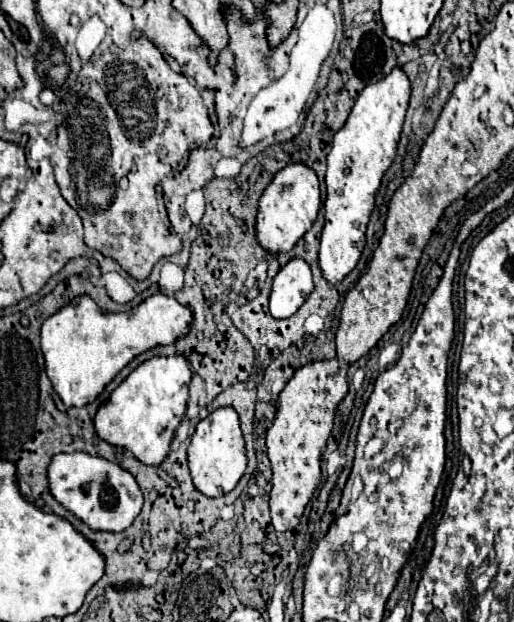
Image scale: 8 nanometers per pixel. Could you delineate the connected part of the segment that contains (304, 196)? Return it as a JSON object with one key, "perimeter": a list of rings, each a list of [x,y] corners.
{"perimeter":[[[288,164],[282,168],[260,198],[256,216],[256,230],[260,244],[272,252],[288,252],[312,228],[320,210],[320,182],[312,168],[306,164]]]}

